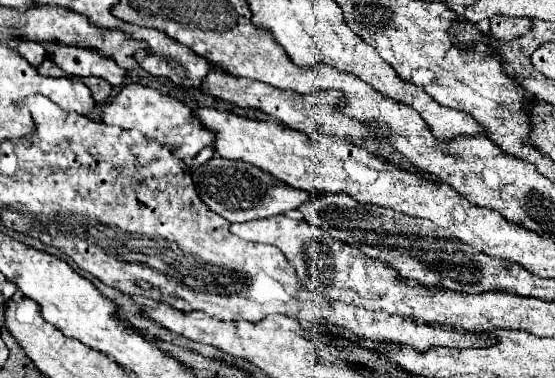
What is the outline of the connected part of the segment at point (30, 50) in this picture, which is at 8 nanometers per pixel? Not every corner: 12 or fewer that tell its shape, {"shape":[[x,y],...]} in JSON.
{"shape":[[22,40],[17,51],[35,68],[47,57],[42,45]]}

